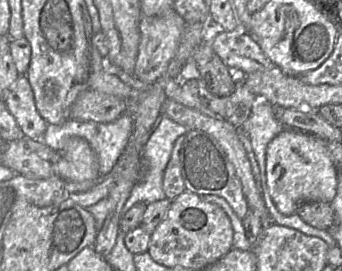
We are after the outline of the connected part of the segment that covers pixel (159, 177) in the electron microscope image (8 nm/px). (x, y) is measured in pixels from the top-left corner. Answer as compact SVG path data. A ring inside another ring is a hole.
M162 116L149 136L141 154L142 174L126 201L122 214L137 203L150 204L165 198L164 170L169 161L175 140L185 136L188 129L166 116Z

